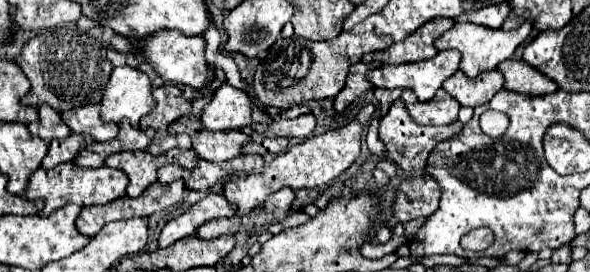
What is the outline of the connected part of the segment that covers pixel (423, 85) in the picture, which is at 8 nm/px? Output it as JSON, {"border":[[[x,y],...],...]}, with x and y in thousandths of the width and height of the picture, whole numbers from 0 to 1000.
{"border":[[[751,184],[731,221],[714,221],[700,235],[663,243],[649,235],[622,265],[622,294],[632,316],[649,324],[693,324],[703,338],[710,375],[727,375],[747,309],[778,257],[781,199],[775,184]]]}

